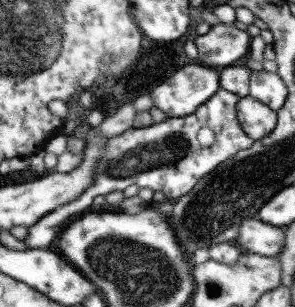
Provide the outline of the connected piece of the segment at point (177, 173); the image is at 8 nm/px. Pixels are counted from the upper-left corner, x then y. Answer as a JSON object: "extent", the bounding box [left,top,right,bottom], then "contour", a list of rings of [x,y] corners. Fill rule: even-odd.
{"extent":[23,87,249,249],"contour":[[[219,87],[213,96],[210,96],[191,114],[181,117],[166,117],[160,123],[151,123],[145,128],[138,124],[119,136],[109,138],[106,152],[102,154],[100,164],[98,164],[95,183],[75,202],[58,208],[57,211],[51,212],[49,215],[44,216],[38,223],[30,226],[28,228],[28,235],[23,241],[31,249],[49,246],[55,238],[59,238],[62,230],[69,224],[69,220],[73,220],[75,216],[79,216],[81,212],[85,212],[89,206],[93,206],[93,200],[97,196],[106,196],[113,192],[123,191],[135,184],[140,188],[148,188],[153,192],[159,191],[165,194],[165,196],[169,196],[169,198],[179,198],[179,196],[187,194],[205,174],[212,171],[218,164],[221,164],[221,162],[227,160],[236,152],[245,150],[249,146],[249,138],[241,130],[236,120],[235,103],[238,100],[239,96],[235,93],[227,92]]]}

